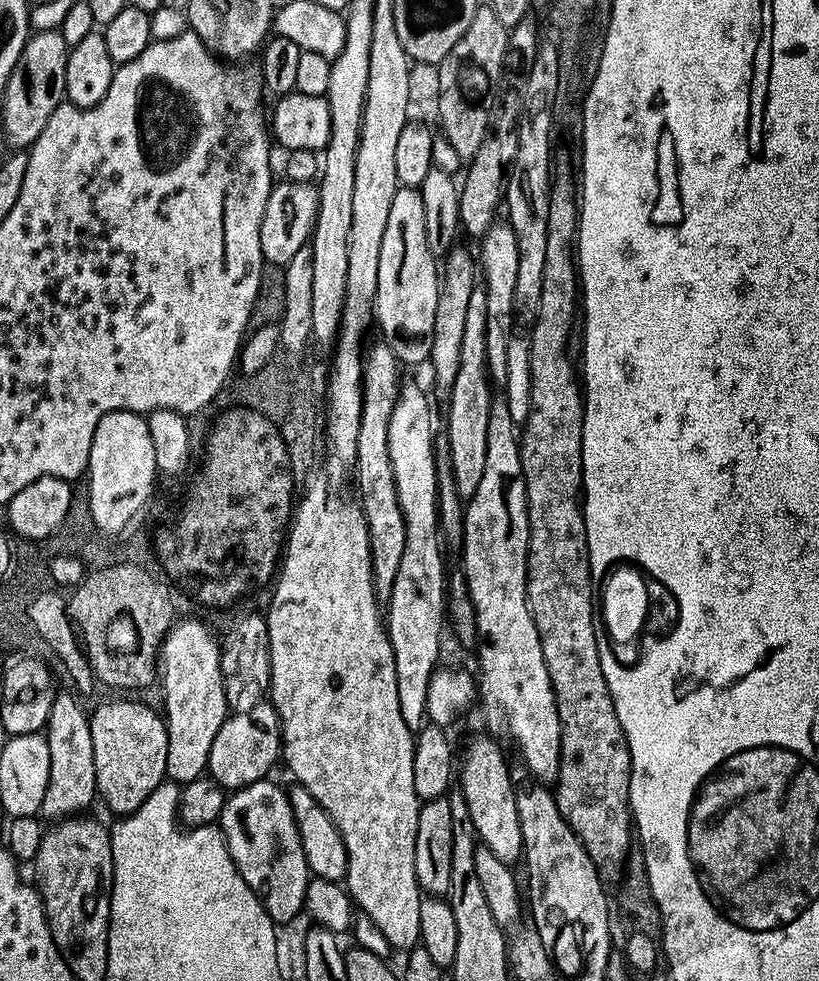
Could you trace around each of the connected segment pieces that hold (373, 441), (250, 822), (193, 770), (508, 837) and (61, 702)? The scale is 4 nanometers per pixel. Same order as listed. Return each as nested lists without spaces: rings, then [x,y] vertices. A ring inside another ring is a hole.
[[[377,342],[366,352],[364,393],[362,394],[362,418],[358,422],[356,439],[356,484],[360,487],[358,503],[366,518],[366,530],[370,538],[370,558],[376,599],[387,602],[394,590],[394,578],[398,578],[398,566],[402,562],[402,550],[406,550],[406,522],[402,518],[402,506],[398,504],[398,490],[394,482],[394,470],[388,449],[390,416],[400,397],[402,365],[394,350],[383,342]]]
[[[265,778],[247,784],[245,788],[235,789],[224,801],[218,827],[224,835],[228,853],[238,874],[242,874],[246,886],[250,886],[250,890],[263,902],[273,924],[277,926],[286,924],[295,916],[301,915],[305,911],[304,898],[308,892],[310,873],[287,791],[283,787],[280,789],[272,778]]]
[[[196,620],[177,623],[164,640],[162,649],[162,719],[168,730],[165,777],[171,783],[189,784],[205,775],[210,746],[218,738],[222,722],[230,715],[220,673],[220,644],[212,632]]]
[[[483,735],[474,737],[464,748],[464,761],[458,764],[458,790],[466,798],[466,810],[470,810],[470,822],[474,822],[479,843],[488,847],[494,857],[512,866],[524,851],[516,789],[510,764],[504,761],[504,754],[496,745],[499,743],[491,735]]]
[[[61,691],[50,706],[46,735],[50,746],[50,778],[39,815],[48,822],[59,822],[83,813],[97,799],[94,770],[94,738],[90,738],[90,716],[71,691]]]

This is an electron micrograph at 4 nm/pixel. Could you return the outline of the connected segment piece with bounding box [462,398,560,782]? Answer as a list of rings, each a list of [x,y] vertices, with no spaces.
[[[502,398],[493,399],[490,406],[490,423],[486,426],[486,470],[482,474],[482,482],[478,482],[478,490],[474,490],[464,509],[463,548],[462,575],[476,615],[474,647],[476,660],[480,663],[478,704],[484,707],[487,731],[496,738],[509,736],[524,759],[523,767],[531,775],[533,772],[537,781],[555,781],[560,773],[560,719],[556,695],[542,654],[542,642],[528,610],[528,495],[524,485],[518,425],[514,418],[510,418],[508,403]]]

